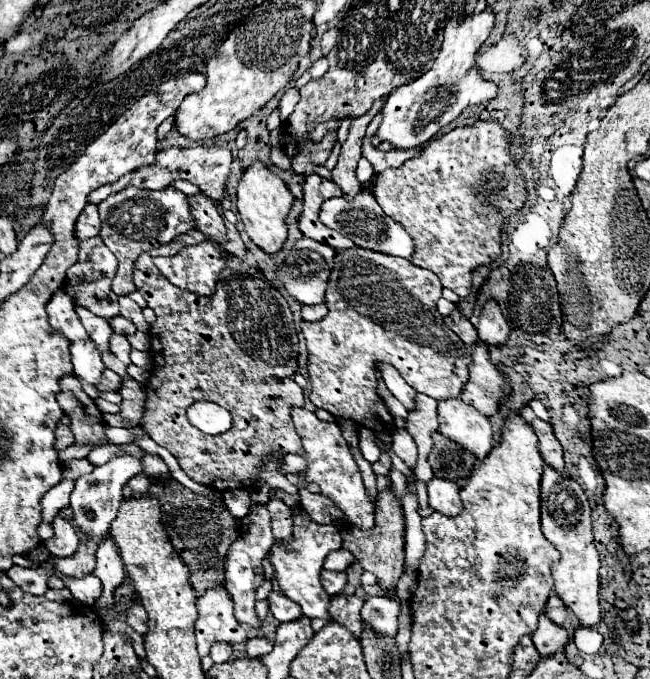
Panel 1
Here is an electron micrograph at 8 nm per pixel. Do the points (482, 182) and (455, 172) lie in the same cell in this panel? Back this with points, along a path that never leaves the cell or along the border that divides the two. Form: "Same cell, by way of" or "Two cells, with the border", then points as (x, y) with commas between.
Same cell, by way of (469, 178)

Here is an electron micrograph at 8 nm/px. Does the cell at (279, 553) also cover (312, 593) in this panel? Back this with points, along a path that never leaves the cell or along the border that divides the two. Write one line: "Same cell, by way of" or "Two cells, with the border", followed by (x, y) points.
Same cell, by way of (303, 580), (311, 593)

